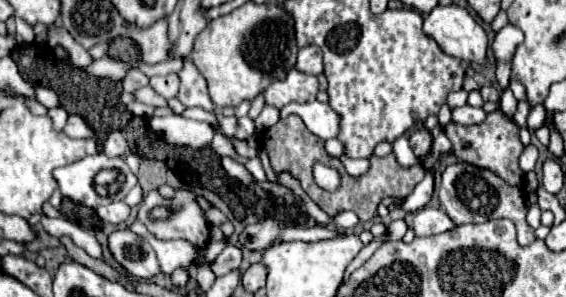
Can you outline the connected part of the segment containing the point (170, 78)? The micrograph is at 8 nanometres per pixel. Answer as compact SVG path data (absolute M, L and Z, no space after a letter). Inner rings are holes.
M176 74L152 76L152 78L150 78L150 86L152 86L160 96L164 96L166 100L170 100L170 98L174 98L174 96L178 94L178 84L180 84L180 80L178 80Z

